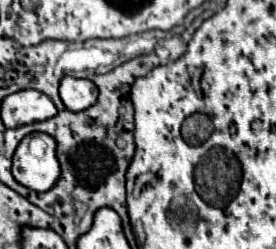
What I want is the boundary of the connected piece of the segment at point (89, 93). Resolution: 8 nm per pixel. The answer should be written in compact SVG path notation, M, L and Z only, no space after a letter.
M64 76L60 80L60 98L68 110L80 112L96 102L98 90L96 90L94 82L90 82L90 80Z

